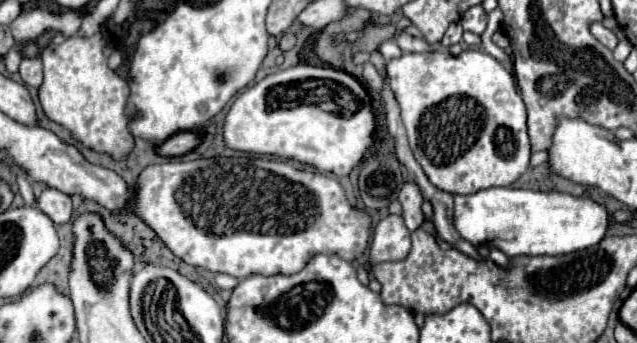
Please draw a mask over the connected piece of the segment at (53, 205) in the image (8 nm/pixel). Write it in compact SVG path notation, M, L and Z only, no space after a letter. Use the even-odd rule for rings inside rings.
M46 188L42 196L38 198L38 208L52 218L54 224L70 222L72 218L72 200L64 192L58 192L56 188Z

